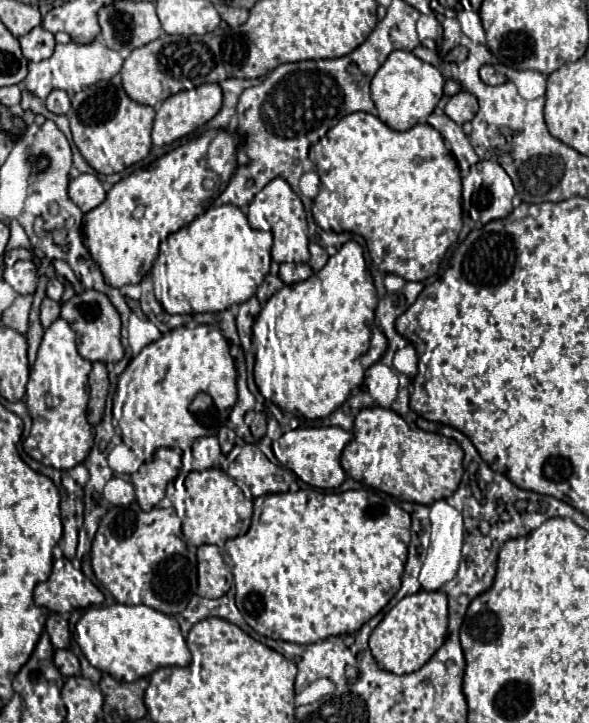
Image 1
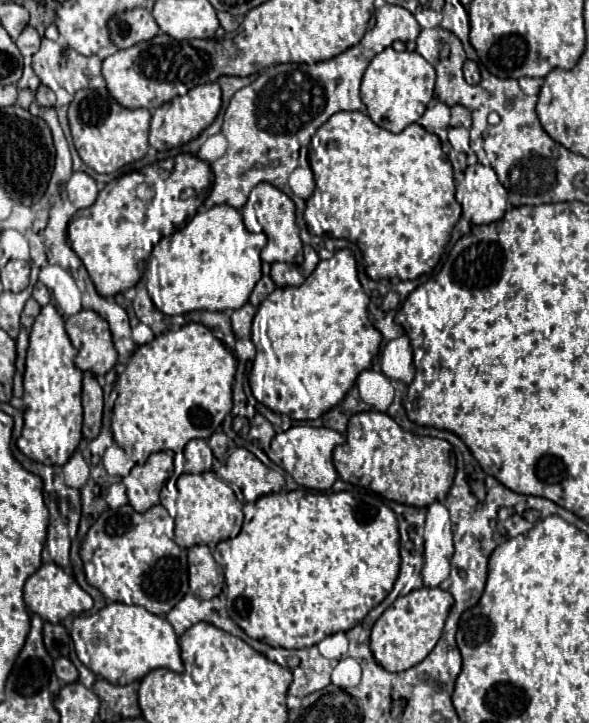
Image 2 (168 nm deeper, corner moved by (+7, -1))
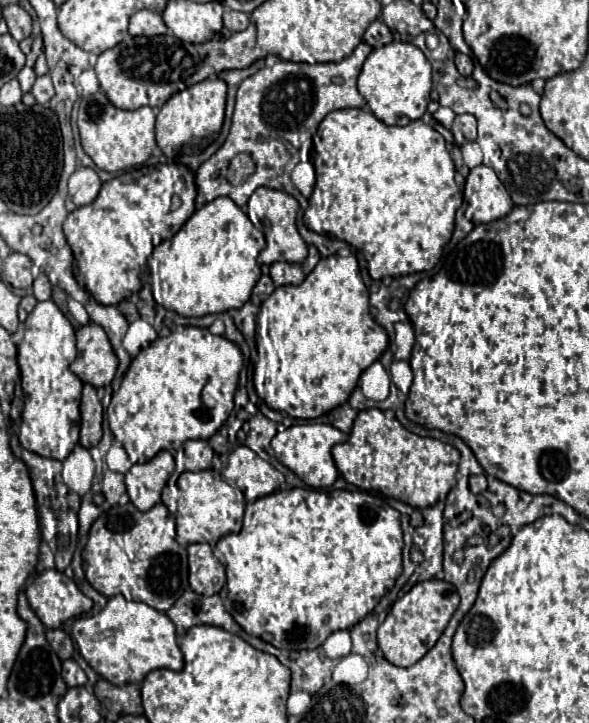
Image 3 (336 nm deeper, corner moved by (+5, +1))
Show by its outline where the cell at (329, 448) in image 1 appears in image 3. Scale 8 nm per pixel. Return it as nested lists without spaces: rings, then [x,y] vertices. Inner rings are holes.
[[[302,423],[302,425],[292,425],[286,431],[278,433],[271,441],[271,448],[275,458],[290,471],[294,471],[308,487],[326,489],[332,487],[334,481],[338,479],[338,469],[330,451],[336,443],[344,443],[344,441],[346,441],[344,433],[332,425]]]

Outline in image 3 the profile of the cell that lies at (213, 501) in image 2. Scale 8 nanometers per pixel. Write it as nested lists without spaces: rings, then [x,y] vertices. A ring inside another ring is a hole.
[[[186,471],[179,475],[175,483],[173,472],[163,488],[161,500],[176,520],[176,541],[180,545],[206,541],[214,547],[220,537],[242,529],[244,503],[238,503],[234,487],[214,471]]]

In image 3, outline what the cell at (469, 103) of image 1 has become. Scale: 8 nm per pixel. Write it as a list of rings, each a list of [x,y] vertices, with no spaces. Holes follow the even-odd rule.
[[[470,113],[456,115],[452,123],[452,133],[458,145],[462,145],[464,141],[474,141],[476,139],[476,117],[472,117]]]

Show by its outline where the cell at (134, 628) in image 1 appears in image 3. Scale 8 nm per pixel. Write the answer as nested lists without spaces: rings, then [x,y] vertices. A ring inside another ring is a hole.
[[[122,595],[108,599],[106,607],[96,615],[78,617],[72,625],[72,639],[82,657],[96,673],[114,685],[138,683],[152,669],[180,671],[184,657],[176,641],[176,629],[166,613],[160,613],[146,603],[126,601]]]

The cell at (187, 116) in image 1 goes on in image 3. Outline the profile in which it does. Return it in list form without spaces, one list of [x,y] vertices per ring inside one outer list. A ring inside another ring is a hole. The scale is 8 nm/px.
[[[206,79],[172,95],[156,117],[156,143],[166,157],[176,157],[186,145],[194,145],[194,151],[202,149],[206,141],[212,141],[224,123],[226,85],[222,79]]]

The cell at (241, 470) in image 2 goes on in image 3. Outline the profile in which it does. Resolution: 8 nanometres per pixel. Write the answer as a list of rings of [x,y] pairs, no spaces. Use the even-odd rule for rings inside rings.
[[[240,445],[230,453],[228,465],[222,469],[222,478],[228,483],[234,481],[238,489],[242,489],[245,501],[255,501],[258,497],[270,495],[286,481],[278,469],[260,459],[246,445]]]

